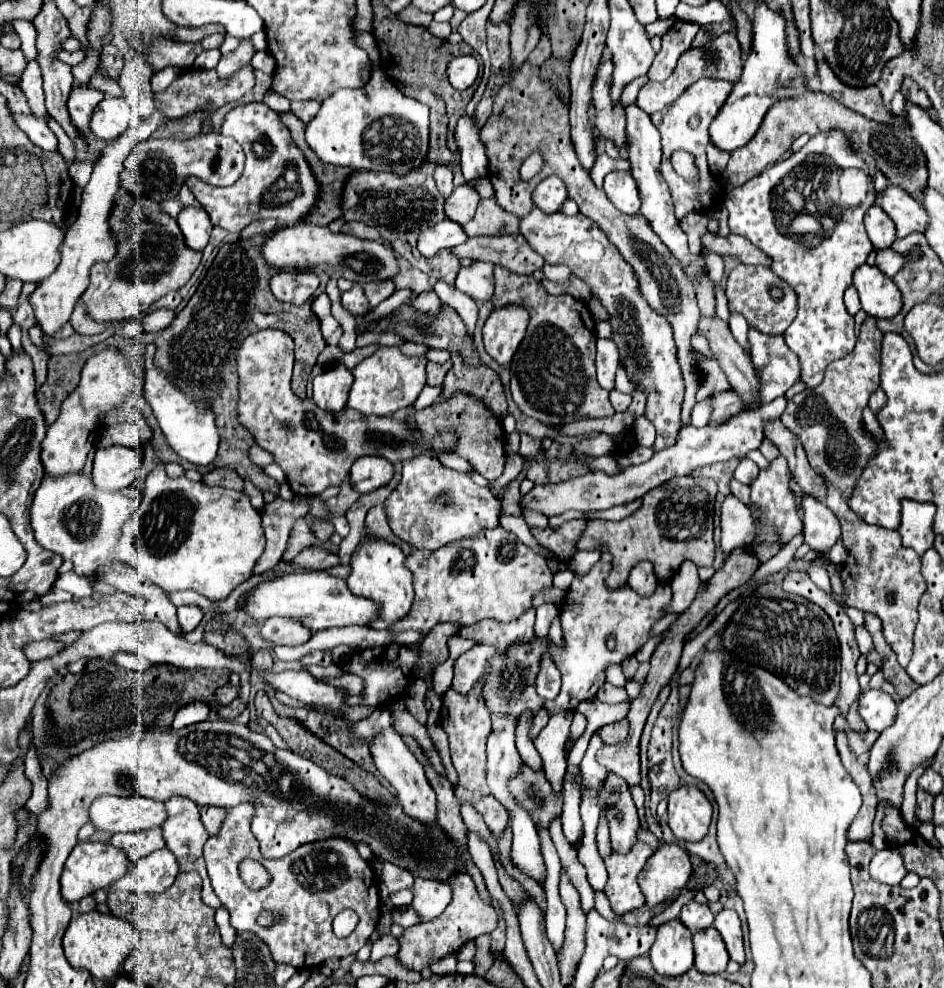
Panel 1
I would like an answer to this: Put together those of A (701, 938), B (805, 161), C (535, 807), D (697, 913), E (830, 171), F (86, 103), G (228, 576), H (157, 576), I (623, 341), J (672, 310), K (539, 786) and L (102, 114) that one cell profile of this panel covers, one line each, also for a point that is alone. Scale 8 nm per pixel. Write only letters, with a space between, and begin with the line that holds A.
A
B E
C K
D
F
G H
I
J
L

